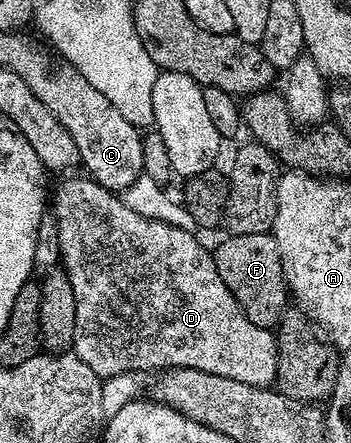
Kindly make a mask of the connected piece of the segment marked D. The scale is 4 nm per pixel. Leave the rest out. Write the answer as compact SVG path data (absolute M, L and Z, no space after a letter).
M71 175L58 189L52 192L52 215L56 218L56 230L60 238L61 267L68 274L68 282L72 284L72 294L76 294L76 338L73 353L79 356L97 376L109 378L125 372L149 373L149 368L165 370L175 366L204 370L208 374L220 374L220 378L232 378L236 382L244 382L248 386L264 388L275 383L278 374L278 342L275 333L269 328L256 326L244 314L244 310L236 302L236 298L224 286L224 278L220 278L220 270L216 270L216 262L211 249L205 248L188 229L178 224L168 224L165 220L150 220L147 216L136 214L115 193L100 186L89 175Z

